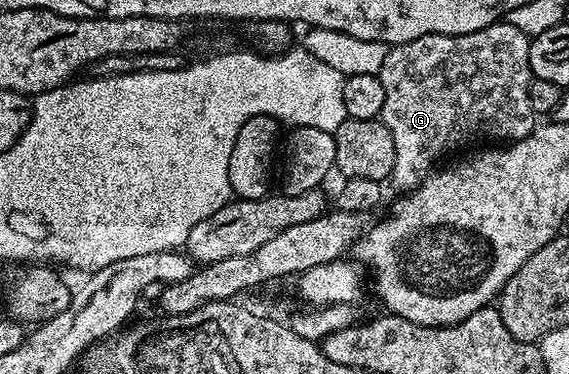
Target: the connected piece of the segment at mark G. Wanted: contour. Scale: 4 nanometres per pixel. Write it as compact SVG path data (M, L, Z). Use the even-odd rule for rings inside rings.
M506 19L481 31L461 35L430 33L409 43L390 46L378 77L381 87L385 87L381 120L385 127L389 127L389 135L393 135L393 147L397 147L390 180L395 181L397 188L403 189L399 191L414 189L440 164L438 161L446 153L461 148L471 133L475 137L492 137L495 143L520 141L531 134L537 124L537 115L529 103L529 87L533 80L529 67L530 46L531 37Z

